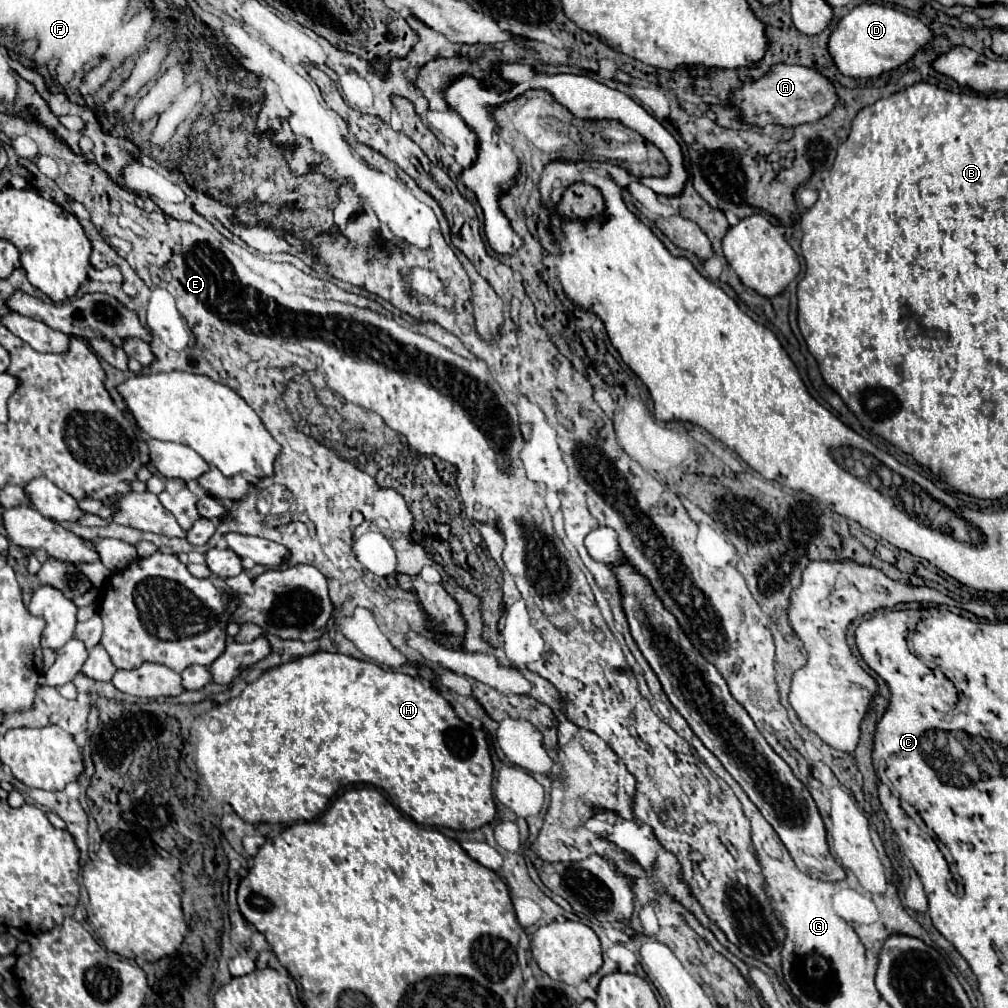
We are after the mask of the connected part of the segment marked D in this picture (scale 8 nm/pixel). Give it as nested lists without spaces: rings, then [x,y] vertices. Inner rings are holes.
[[[866,2],[853,7],[845,17],[839,19],[829,35],[827,49],[841,75],[869,79],[903,65],[931,39],[933,33],[917,17],[905,15],[886,4]]]

